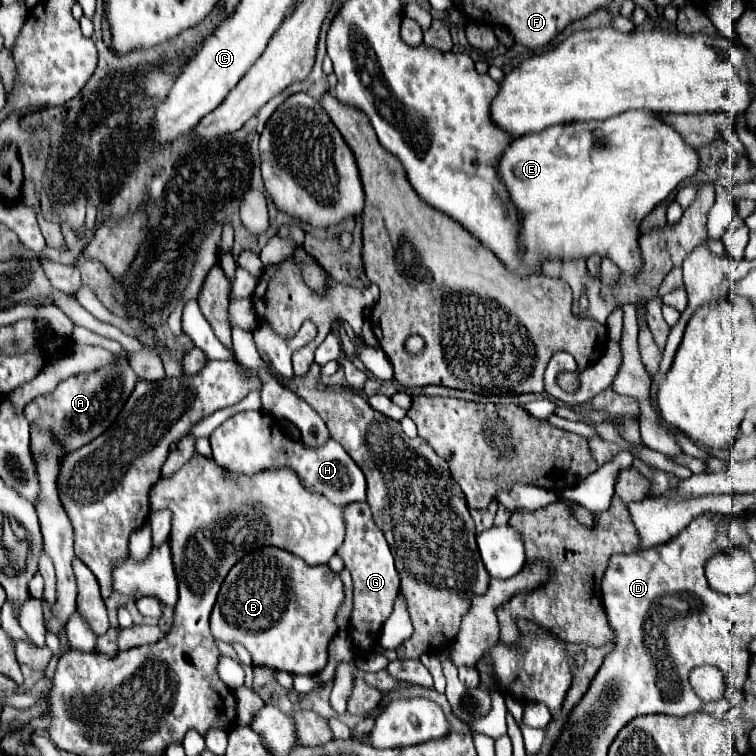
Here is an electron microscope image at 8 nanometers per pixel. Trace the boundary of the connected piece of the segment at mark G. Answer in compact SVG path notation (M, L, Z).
M355 502L353 506L345 506L345 522L347 536L337 554L343 558L345 568L353 576L355 598L353 598L353 616L349 622L349 632L355 644L357 656L367 656L377 642L379 630L383 622L391 616L395 598L399 594L399 576L393 564L393 554L387 546L383 532L375 526L371 518L371 510L367 502Z

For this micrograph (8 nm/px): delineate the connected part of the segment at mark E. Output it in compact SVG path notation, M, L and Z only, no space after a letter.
M639 110L639 112L623 112L623 114L607 118L607 120L569 122L565 126L551 126L549 130L543 130L539 134L521 136L511 144L511 150L505 152L501 162L499 162L499 176L505 182L505 186L509 188L509 194L513 198L517 210L521 212L521 238L519 238L519 242L525 248L525 262L527 264L537 264L537 262L545 262L545 260L577 260L581 256L589 258L591 254L599 254L599 256L607 256L609 260L613 260L621 268L621 272L625 272L629 276L639 274L639 270L643 268L643 258L641 258L641 250L639 250L639 224L681 182L695 176L699 172L699 164L701 164L697 150L693 146L689 146L683 140L683 136L677 130L673 130L671 124L663 122L657 116L659 114L653 110Z

